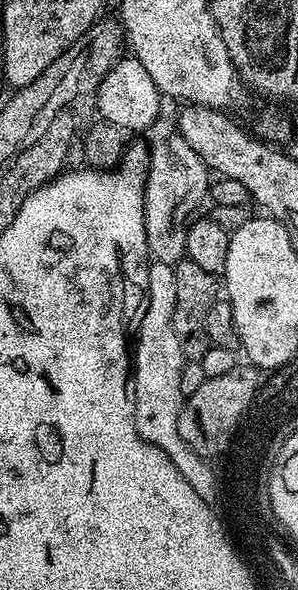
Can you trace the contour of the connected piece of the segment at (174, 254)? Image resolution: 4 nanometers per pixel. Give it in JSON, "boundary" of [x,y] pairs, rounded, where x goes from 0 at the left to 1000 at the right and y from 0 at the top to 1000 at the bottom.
{"boundary":[[[581,225],[570,236],[507,249],[493,263],[480,354],[503,441],[591,449],[624,437],[628,388],[664,363],[661,349],[691,342],[705,312],[701,285],[604,225]]]}

